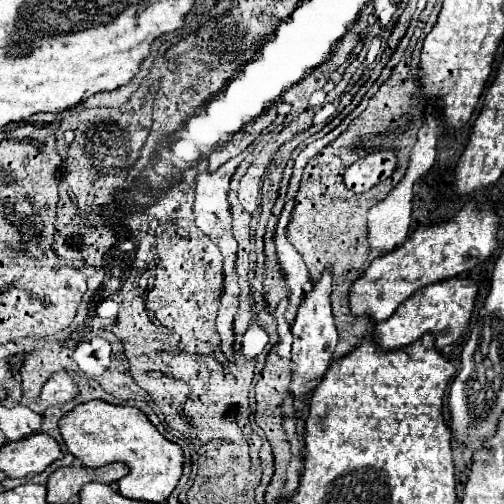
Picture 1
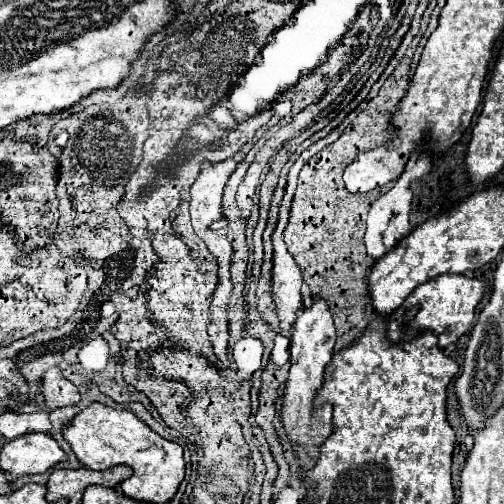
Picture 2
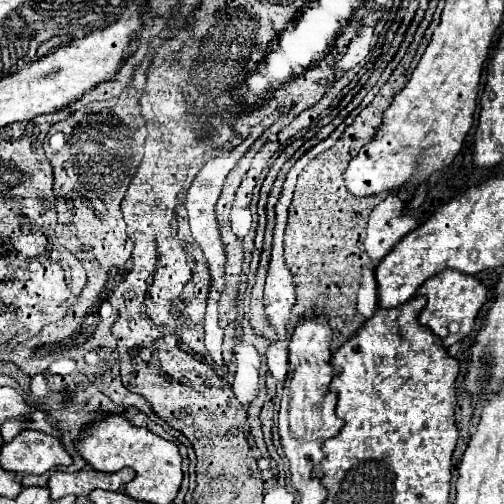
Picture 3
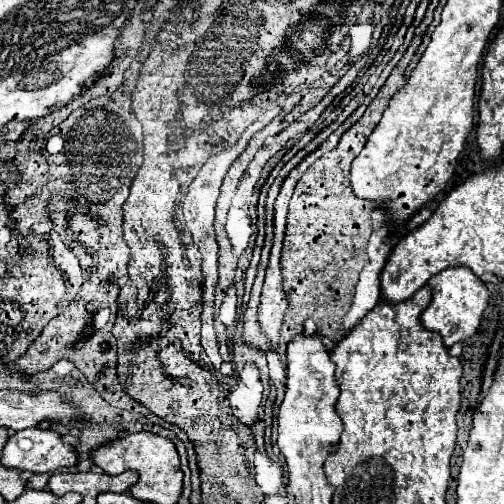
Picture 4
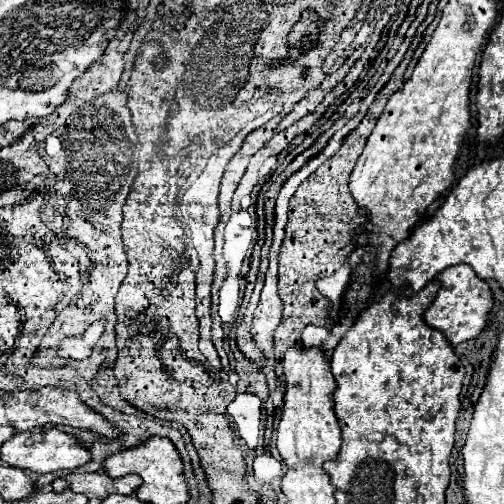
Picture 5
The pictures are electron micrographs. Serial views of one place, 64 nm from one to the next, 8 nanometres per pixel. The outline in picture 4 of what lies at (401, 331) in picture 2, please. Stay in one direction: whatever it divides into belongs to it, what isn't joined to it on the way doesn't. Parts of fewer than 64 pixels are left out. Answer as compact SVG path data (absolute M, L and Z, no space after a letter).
M456 266L456 268L446 268L444 272L436 274L430 280L430 286L434 292L432 292L430 306L422 314L424 326L428 330L442 334L448 348L454 346L456 342L462 342L462 340L474 336L480 330L482 314L490 300L490 294L488 294L488 288L484 286L484 282L472 270L468 270L464 266Z

